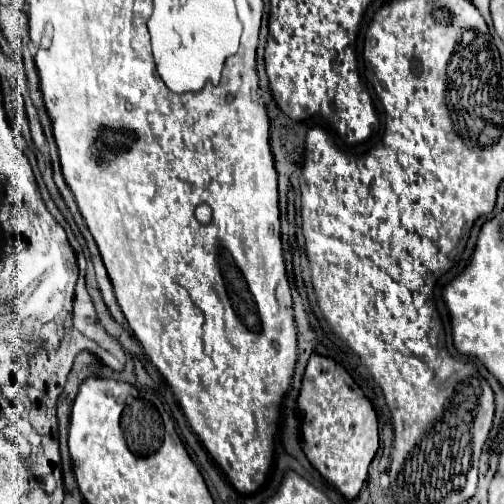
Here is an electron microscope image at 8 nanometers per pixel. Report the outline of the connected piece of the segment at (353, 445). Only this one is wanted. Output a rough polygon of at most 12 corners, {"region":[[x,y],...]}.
{"region":[[329,357],[309,359],[301,449],[347,499],[379,449],[373,405]]}

